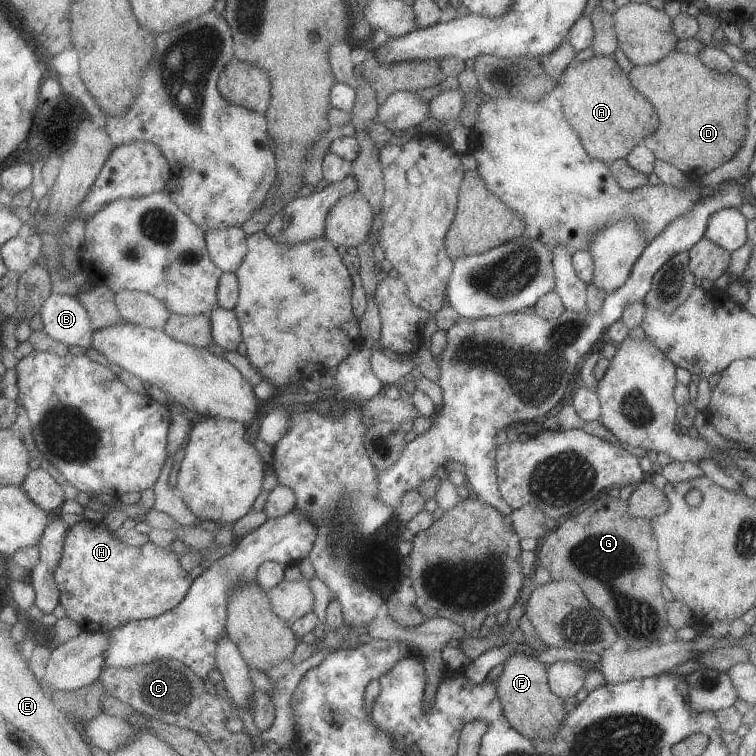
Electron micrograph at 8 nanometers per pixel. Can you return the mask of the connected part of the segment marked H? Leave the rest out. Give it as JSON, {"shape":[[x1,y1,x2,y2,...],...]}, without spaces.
{"shape":[[85,521,73,525,66,538,61,564,55,578,61,592,60,602,66,614,79,622,85,631,115,630,127,622,157,618,181,604,190,592,194,579,179,562,180,556,154,543,134,547,124,542,121,532,109,530,102,521]]}

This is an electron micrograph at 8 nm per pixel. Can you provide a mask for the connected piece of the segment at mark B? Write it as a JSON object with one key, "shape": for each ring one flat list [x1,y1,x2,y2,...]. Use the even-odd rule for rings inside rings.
{"shape":[[53,293,45,301,40,317,44,330,55,340,85,350,93,347,91,315,77,296]]}

